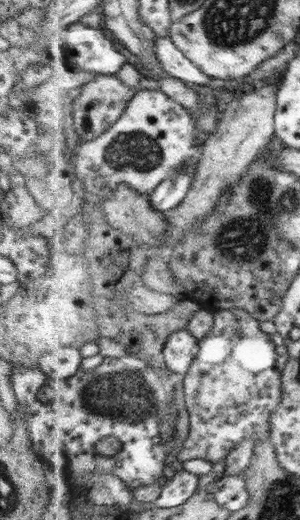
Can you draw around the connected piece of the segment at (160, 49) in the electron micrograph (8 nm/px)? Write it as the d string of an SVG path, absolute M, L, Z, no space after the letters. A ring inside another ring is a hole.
M156 37L155 54L159 56L163 68L173 77L187 83L209 85L213 78L196 66L177 46L170 37Z

